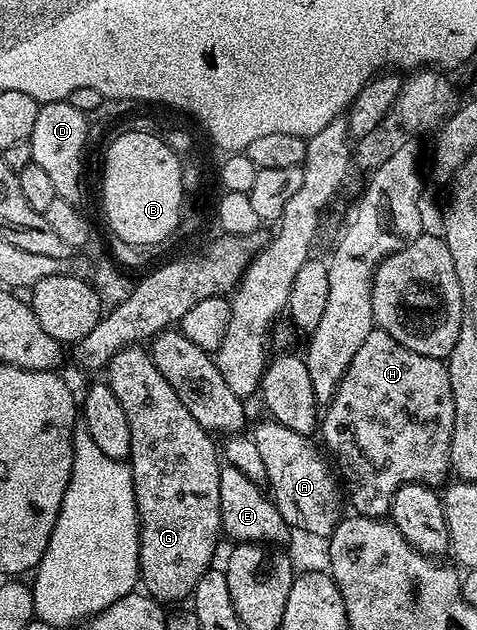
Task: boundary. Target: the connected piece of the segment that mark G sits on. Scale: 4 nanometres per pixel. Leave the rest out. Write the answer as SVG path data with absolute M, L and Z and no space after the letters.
M142 345L126 346L105 367L105 381L113 388L114 395L125 408L129 419L131 456L129 465L133 476L135 499L139 509L139 576L146 593L158 602L170 604L182 598L190 599L197 588L197 580L212 569L215 549L221 539L221 454L212 435L197 420L193 420L189 408L181 404L177 392L161 376L157 364Z

